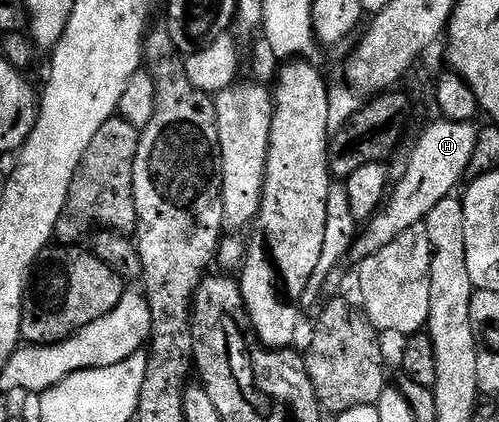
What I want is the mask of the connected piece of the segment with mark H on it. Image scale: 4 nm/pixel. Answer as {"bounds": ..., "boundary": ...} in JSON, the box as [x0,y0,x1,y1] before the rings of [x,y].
{"bounds":[351,120,478,260],"boundary":[[[436,120],[421,134],[421,139],[413,146],[407,157],[403,176],[396,179],[391,193],[383,205],[368,221],[369,227],[360,231],[351,247],[352,257],[360,260],[369,258],[375,252],[387,248],[395,236],[407,232],[415,224],[424,222],[425,217],[439,204],[439,200],[450,197],[453,190],[469,172],[471,155],[475,152],[478,127],[473,122],[447,122]]]}

